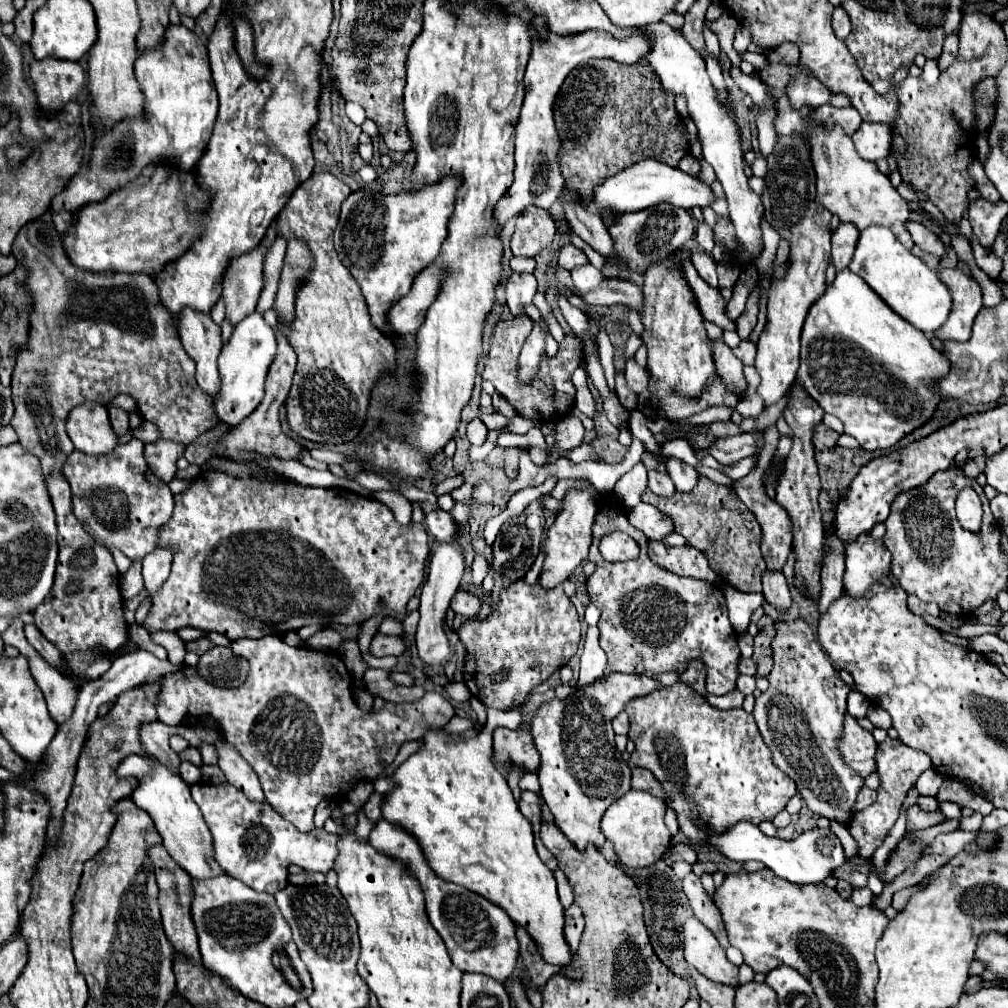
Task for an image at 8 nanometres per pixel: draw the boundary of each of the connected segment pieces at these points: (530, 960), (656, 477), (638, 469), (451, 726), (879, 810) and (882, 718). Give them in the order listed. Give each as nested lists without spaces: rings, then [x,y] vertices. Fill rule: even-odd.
[[[517,925],[517,939],[519,939],[519,947],[521,947],[523,967],[527,969],[529,977],[531,977],[531,985],[535,989],[541,989],[549,981],[549,977],[555,975],[555,973],[559,973],[563,967],[549,965],[547,961],[543,961],[537,943],[531,941],[533,937],[521,925]]]
[[[657,469],[649,471],[649,489],[655,495],[663,495],[663,497],[669,497],[675,493],[675,485],[671,477],[665,471],[657,471]]]
[[[637,463],[629,473],[625,473],[617,481],[615,497],[621,499],[627,507],[635,507],[641,501],[645,489],[647,489],[647,469],[643,463]]]
[[[455,715],[451,721],[447,725],[445,725],[444,729],[447,733],[451,734],[462,734],[465,731],[472,729],[474,727],[474,722],[470,719],[463,718]]]
[[[885,739],[879,745],[877,755],[875,755],[875,761],[877,761],[877,775],[881,779],[881,785],[877,789],[877,801],[871,807],[855,813],[855,817],[849,823],[849,833],[857,841],[857,845],[859,845],[859,857],[863,857],[863,859],[871,859],[873,857],[875,849],[883,843],[883,839],[887,837],[889,829],[895,825],[907,791],[919,779],[919,775],[923,771],[931,769],[931,765],[933,765],[931,763],[931,757],[927,753],[917,751],[917,749],[911,749],[905,743],[891,741],[891,739]]]
[[[871,705],[869,711],[867,711],[867,719],[879,727],[879,729],[889,729],[891,727],[891,717],[889,713],[885,713],[883,709],[879,709],[879,705]]]

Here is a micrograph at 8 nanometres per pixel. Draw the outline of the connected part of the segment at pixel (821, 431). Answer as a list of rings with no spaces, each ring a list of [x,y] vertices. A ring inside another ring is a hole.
[[[819,423],[817,429],[815,429],[813,445],[815,445],[817,451],[825,451],[825,449],[831,449],[831,447],[837,445],[837,437],[839,437],[839,433],[835,433],[833,429],[829,429],[823,423]]]

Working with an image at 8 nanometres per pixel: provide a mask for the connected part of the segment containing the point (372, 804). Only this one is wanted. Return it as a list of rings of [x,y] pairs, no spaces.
[[[373,793],[369,797],[369,801],[363,805],[363,813],[367,815],[367,819],[371,819],[373,823],[377,823],[381,819],[381,801],[383,801],[383,795],[381,793]]]

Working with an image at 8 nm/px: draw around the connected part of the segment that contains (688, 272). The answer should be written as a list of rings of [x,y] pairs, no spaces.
[[[687,259],[681,261],[681,271],[683,271],[683,277],[685,277],[689,289],[691,289],[693,295],[695,295],[695,301],[697,301],[697,305],[699,305],[701,315],[703,315],[707,321],[713,321],[715,325],[719,325],[723,331],[735,329],[735,323],[733,323],[733,321],[727,321],[727,317],[725,317],[725,309],[723,309],[725,299],[721,297],[719,289],[715,289],[715,287],[711,287],[709,283],[705,283],[705,281],[699,277],[697,269],[693,267],[693,263],[687,261]]]

